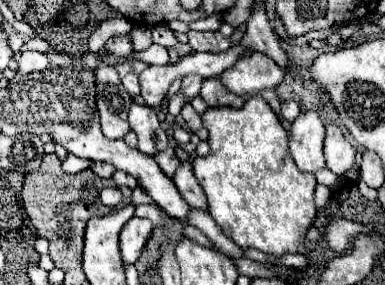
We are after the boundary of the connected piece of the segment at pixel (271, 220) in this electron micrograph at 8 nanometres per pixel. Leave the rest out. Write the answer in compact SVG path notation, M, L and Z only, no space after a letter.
M256 95L250 97L240 109L216 107L204 113L204 127L210 133L210 153L194 159L194 175L208 199L208 211L222 231L242 249L258 249L270 257L282 257L286 253L298 253L304 243L306 231L316 219L314 209L314 187L316 179L312 173L298 171L286 147L286 131L268 103Z

